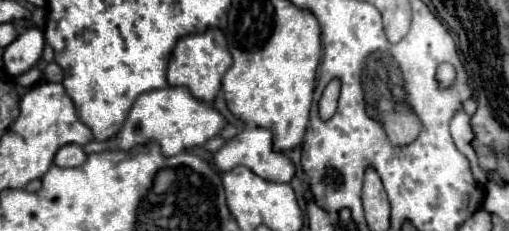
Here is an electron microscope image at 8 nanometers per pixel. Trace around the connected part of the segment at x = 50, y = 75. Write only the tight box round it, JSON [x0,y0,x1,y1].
[45,63,63,83]

